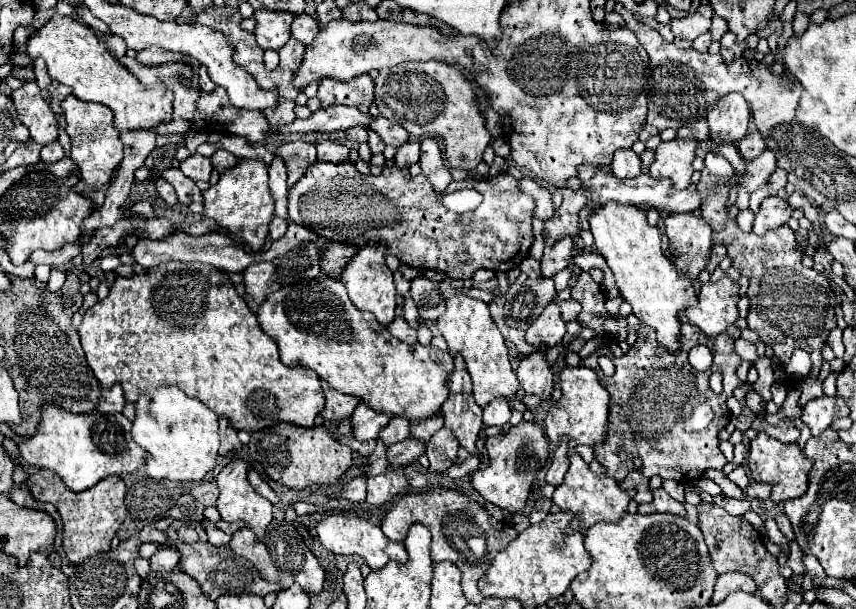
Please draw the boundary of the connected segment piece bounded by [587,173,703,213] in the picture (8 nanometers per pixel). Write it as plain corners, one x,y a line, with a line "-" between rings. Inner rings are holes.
597,173
593,179
587,181
587,187
595,189
599,195
601,195
601,201
619,201
619,203
633,203
633,205
649,205
653,209
665,209
665,211
671,211
671,213
685,213
685,211
695,211
697,207
701,207
701,201
703,201
703,195
699,191
675,191
671,189
671,183
669,179
653,179
651,175
637,175
633,179
617,179
613,177
611,173
605,175
605,173

